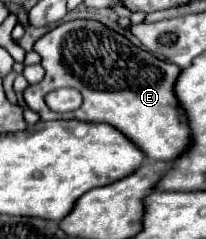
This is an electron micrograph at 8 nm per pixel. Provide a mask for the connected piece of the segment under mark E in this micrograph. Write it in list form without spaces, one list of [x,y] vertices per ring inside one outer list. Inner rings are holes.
[[[96,20],[62,22],[44,34],[34,44],[34,50],[42,56],[46,76],[42,82],[24,90],[24,102],[30,110],[40,114],[40,120],[82,120],[110,124],[128,140],[138,144],[148,160],[168,162],[178,158],[188,148],[186,144],[190,142],[190,128],[172,94],[172,86],[180,74],[176,64],[160,60],[148,50],[136,48],[124,34]],[[56,88],[76,88],[84,98],[82,106],[66,114],[52,112],[44,98]]]

